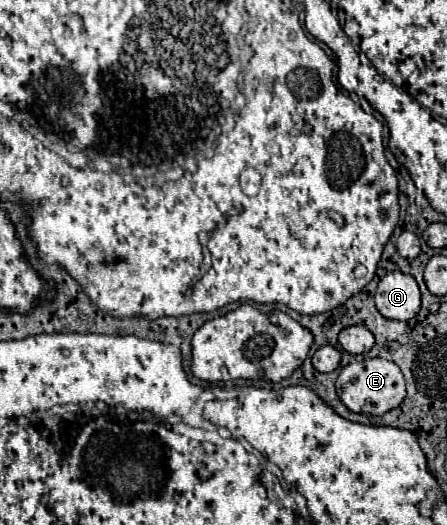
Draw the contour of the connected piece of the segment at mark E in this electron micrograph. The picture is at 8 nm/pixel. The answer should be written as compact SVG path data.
M367 358L345 366L335 382L335 388L351 412L361 412L365 404L373 404L373 416L383 416L385 412L397 408L405 398L403 374L395 362L385 358Z

